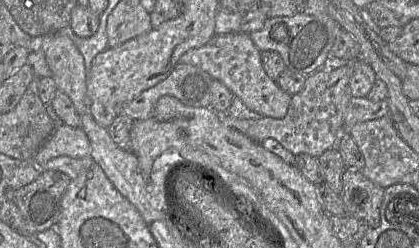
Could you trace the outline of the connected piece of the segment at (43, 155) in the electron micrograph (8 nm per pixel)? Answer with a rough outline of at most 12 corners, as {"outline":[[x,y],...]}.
{"outline":[[57,126],[33,158],[36,166],[59,156],[90,156],[81,127]]}

